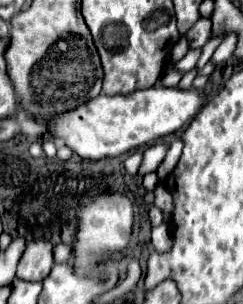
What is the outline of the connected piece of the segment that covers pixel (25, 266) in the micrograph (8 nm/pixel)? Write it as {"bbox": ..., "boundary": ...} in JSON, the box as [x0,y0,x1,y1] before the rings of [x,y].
{"bbox":[16,239,52,281],"boundary":[[[38,239],[26,245],[20,261],[16,277],[24,281],[44,281],[52,267],[52,243]]]}

